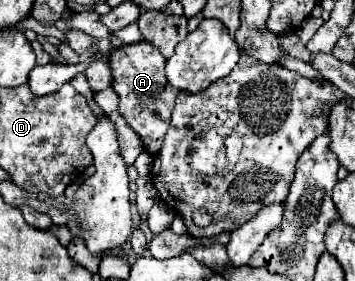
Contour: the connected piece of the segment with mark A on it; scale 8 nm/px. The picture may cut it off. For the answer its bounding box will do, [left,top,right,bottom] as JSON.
[98,39,180,155]

